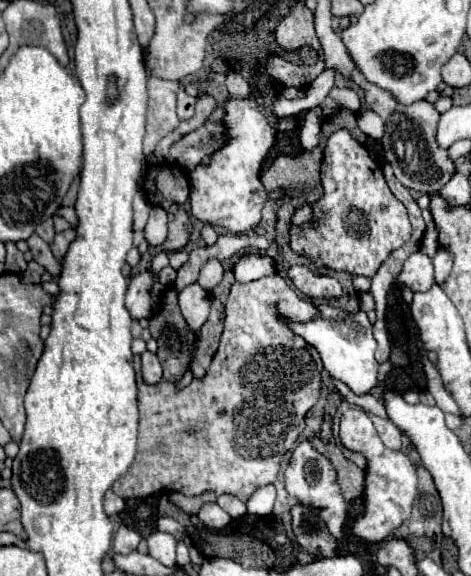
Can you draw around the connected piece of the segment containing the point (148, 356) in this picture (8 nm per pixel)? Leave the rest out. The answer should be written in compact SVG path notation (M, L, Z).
M148 350L142 354L142 374L148 384L156 384L162 378L162 366L160 366L156 354L152 354Z

